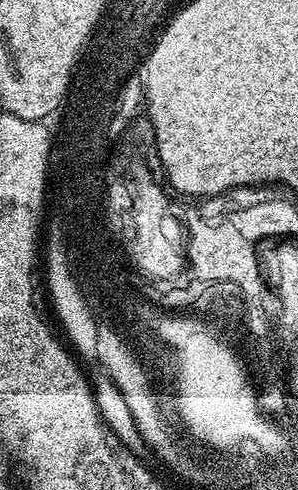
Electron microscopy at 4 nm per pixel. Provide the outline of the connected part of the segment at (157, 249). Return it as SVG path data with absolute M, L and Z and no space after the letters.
M147 168L134 171L134 178L139 182L139 202L135 207L135 221L137 225L137 246L134 248L134 258L137 258L139 265L149 270L157 280L163 278L175 278L179 273L183 274L188 265L187 247L188 236L181 221L175 215L171 207L172 195L166 189L162 190L157 183L151 179L152 171Z

